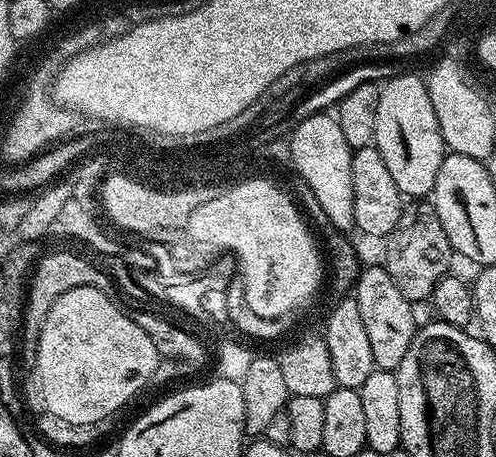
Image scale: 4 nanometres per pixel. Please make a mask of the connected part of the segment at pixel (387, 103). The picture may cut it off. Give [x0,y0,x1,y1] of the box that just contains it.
[374,73,446,196]

